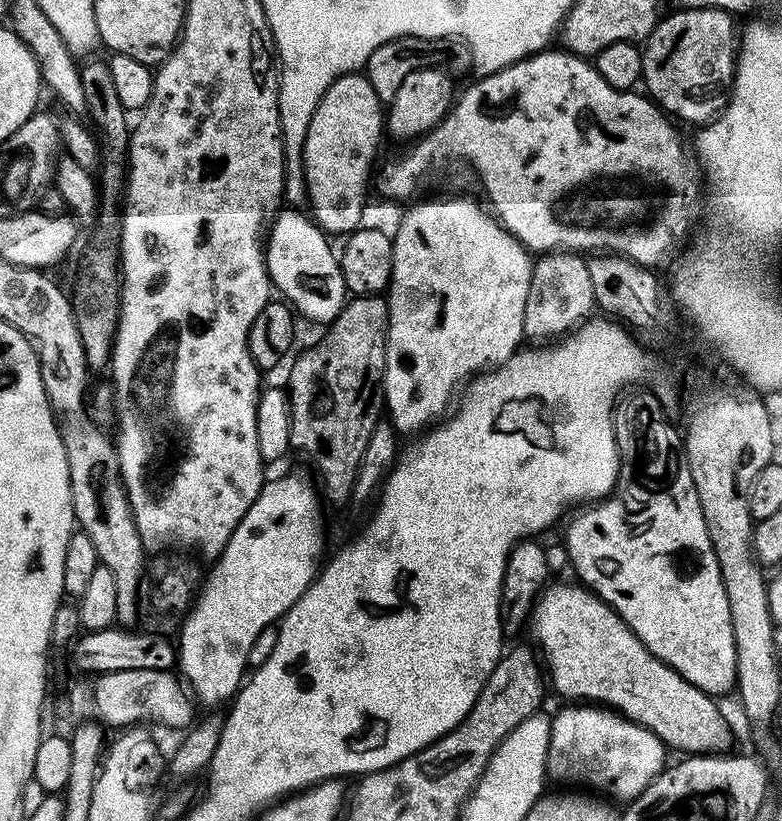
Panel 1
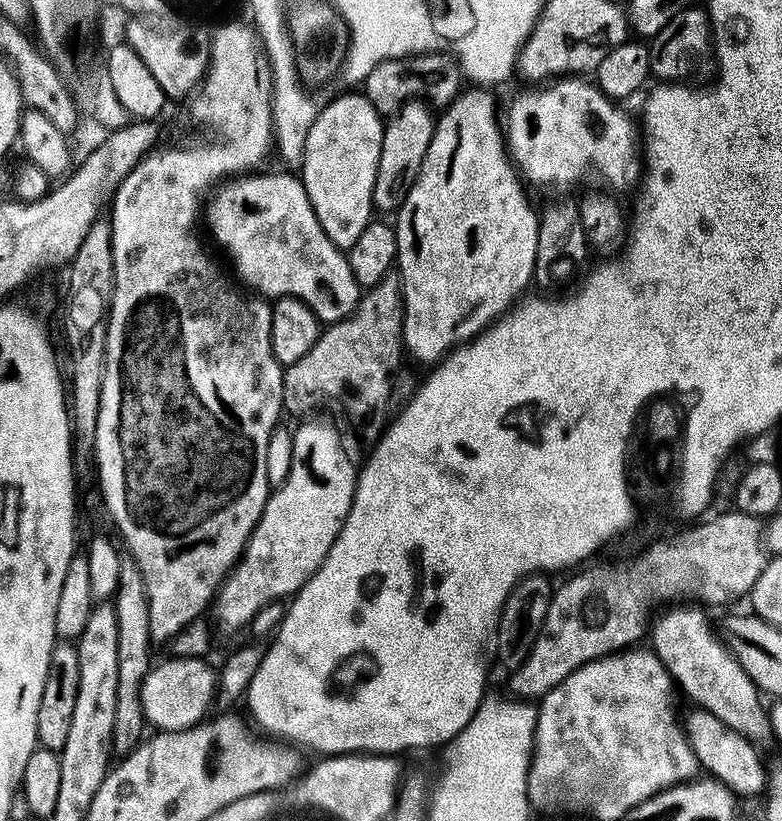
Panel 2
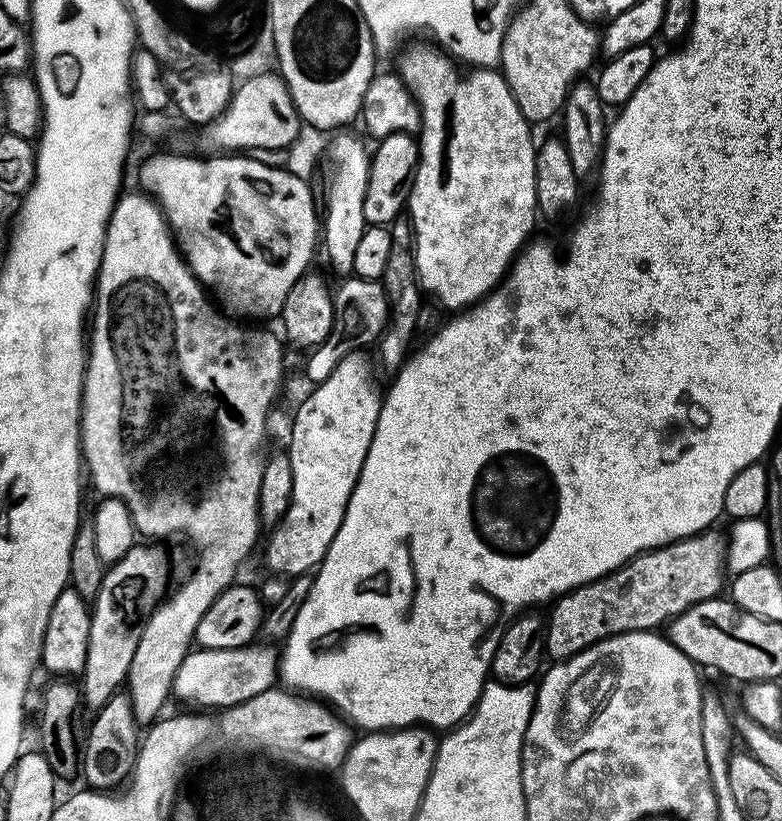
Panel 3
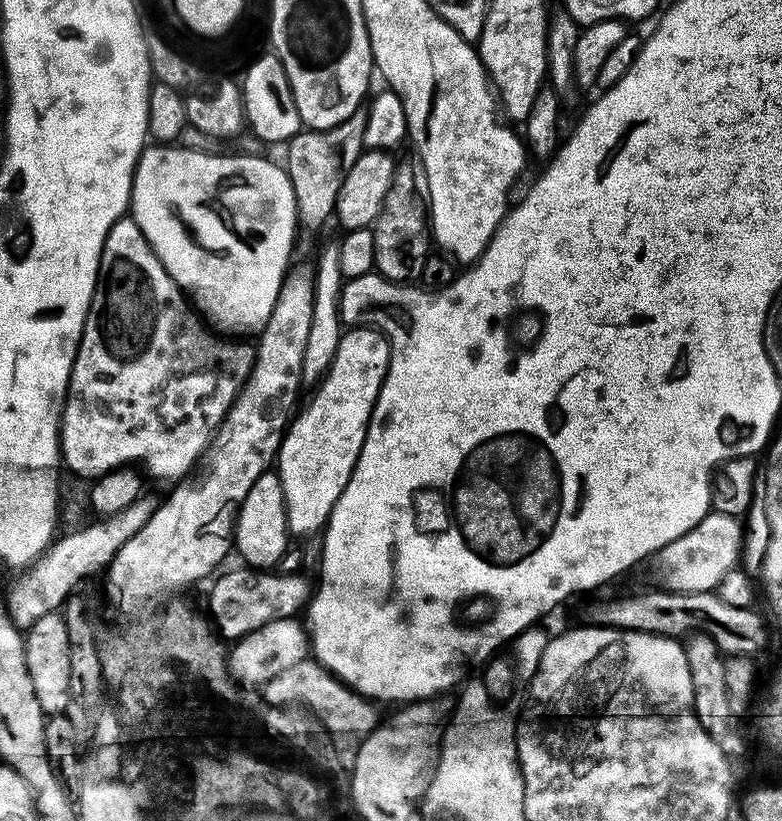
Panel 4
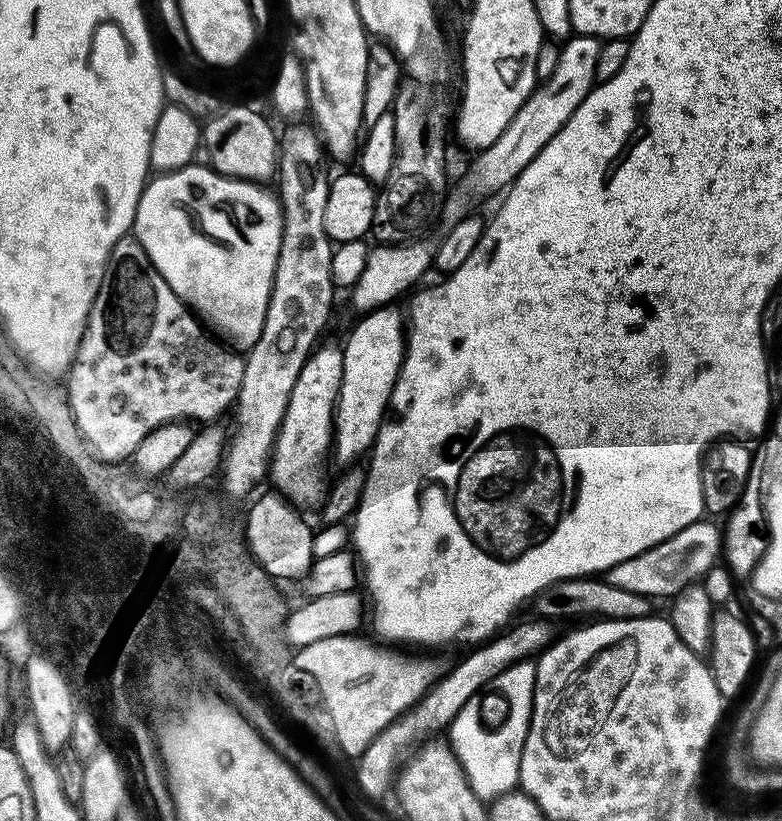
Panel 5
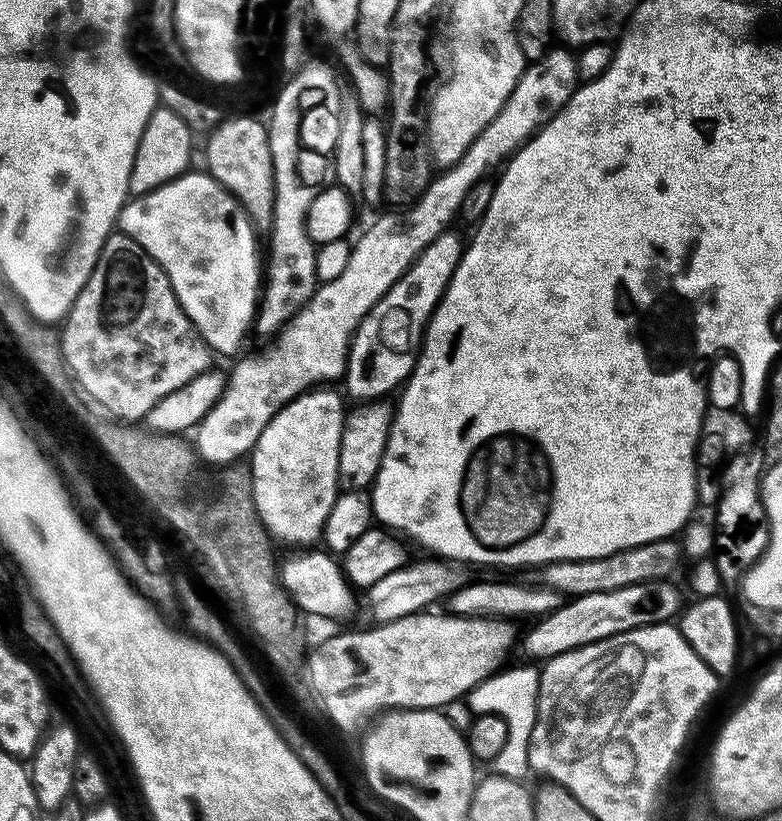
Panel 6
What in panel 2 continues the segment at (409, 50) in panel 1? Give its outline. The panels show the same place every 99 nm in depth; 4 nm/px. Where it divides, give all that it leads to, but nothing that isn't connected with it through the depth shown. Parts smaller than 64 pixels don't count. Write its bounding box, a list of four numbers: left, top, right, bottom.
[362,52,462,118]

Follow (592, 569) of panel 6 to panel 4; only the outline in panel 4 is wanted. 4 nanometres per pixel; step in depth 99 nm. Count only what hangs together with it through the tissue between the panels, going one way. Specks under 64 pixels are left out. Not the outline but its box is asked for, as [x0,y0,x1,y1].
[651,511,744,592]

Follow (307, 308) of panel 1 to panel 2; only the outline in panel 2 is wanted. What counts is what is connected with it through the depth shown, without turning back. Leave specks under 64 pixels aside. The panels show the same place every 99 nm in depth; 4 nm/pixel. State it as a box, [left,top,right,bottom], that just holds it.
[206,171,362,325]

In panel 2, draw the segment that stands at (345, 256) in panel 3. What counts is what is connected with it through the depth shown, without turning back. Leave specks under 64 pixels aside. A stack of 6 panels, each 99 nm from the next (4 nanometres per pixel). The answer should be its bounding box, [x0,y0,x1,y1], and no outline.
[300,92,384,251]

